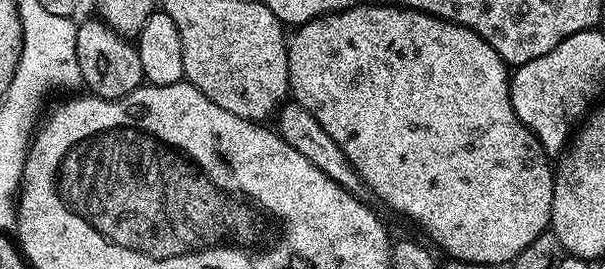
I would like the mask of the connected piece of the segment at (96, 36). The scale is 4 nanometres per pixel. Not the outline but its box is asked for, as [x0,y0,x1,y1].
[77,18,145,99]

